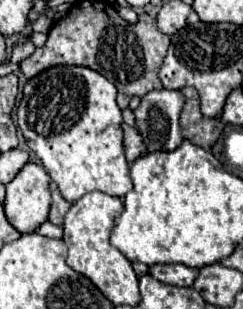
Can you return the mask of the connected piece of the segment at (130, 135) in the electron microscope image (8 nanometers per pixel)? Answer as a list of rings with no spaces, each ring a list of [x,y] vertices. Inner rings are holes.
[[[122,124],[123,136],[124,136],[124,148],[126,148],[126,160],[129,164],[132,164],[136,158],[140,158],[146,150],[144,142],[142,142],[142,136],[138,134],[138,130],[130,127],[127,124]]]

